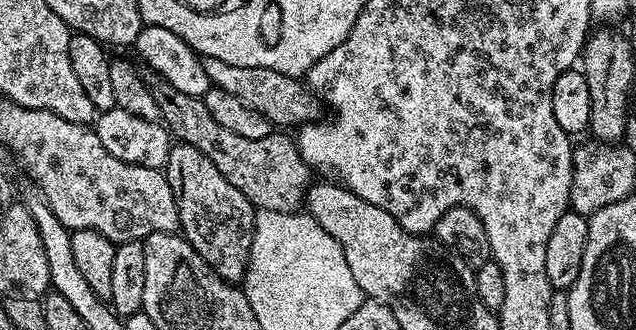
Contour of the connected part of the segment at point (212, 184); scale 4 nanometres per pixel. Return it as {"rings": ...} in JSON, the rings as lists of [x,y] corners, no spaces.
{"rings":[[[187,143],[171,146],[164,174],[168,185],[172,185],[172,197],[176,197],[181,234],[224,282],[241,284],[252,253],[256,208],[212,165],[212,157]]]}

